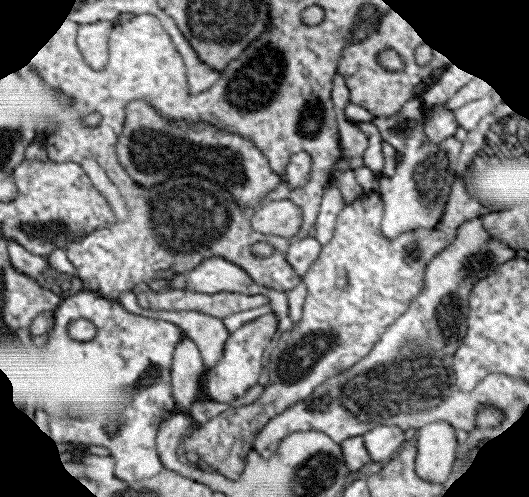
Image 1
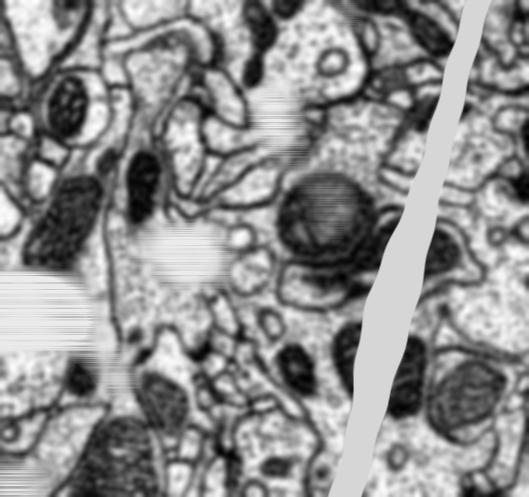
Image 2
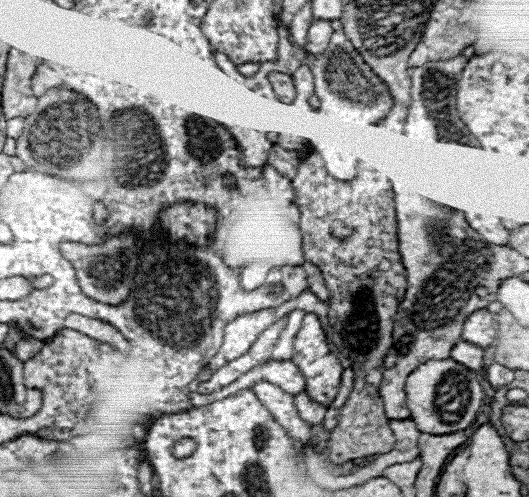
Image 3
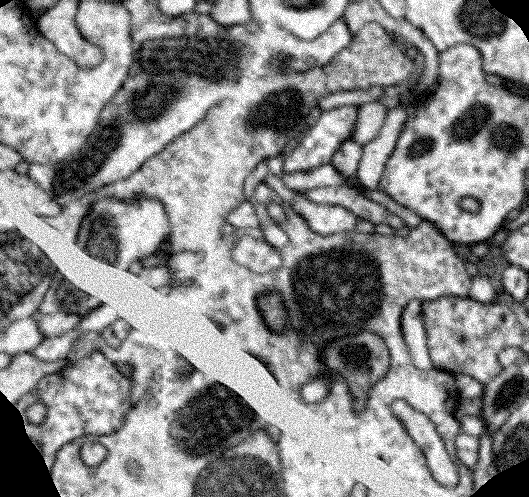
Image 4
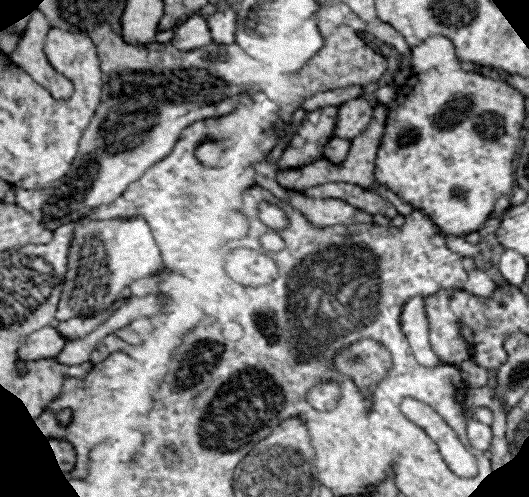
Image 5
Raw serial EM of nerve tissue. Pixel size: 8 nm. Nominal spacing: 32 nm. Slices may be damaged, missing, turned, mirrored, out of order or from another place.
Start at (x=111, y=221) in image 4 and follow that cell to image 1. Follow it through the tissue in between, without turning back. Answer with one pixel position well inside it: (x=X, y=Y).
(x=414, y=194)

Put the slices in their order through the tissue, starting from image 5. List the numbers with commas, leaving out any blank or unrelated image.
5, 4, 3, 2, 1

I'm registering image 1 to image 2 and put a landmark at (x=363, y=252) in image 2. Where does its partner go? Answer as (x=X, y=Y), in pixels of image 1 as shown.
(x=184, y=163)

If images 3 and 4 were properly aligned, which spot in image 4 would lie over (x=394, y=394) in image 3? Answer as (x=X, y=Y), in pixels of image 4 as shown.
(x=325, y=46)

